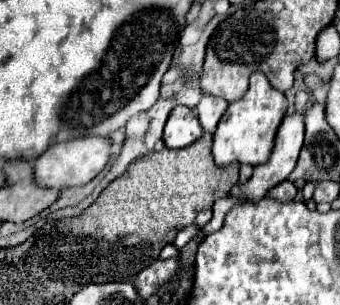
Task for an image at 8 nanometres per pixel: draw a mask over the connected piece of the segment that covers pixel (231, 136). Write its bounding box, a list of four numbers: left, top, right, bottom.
[213,71,287,165]

